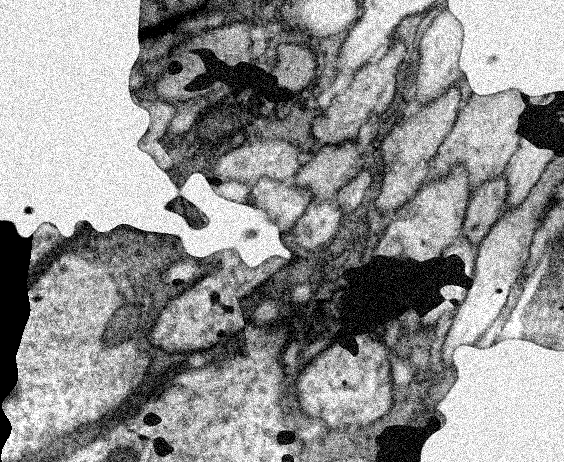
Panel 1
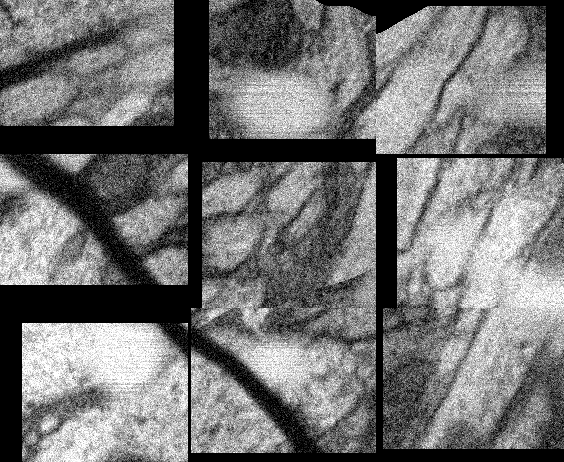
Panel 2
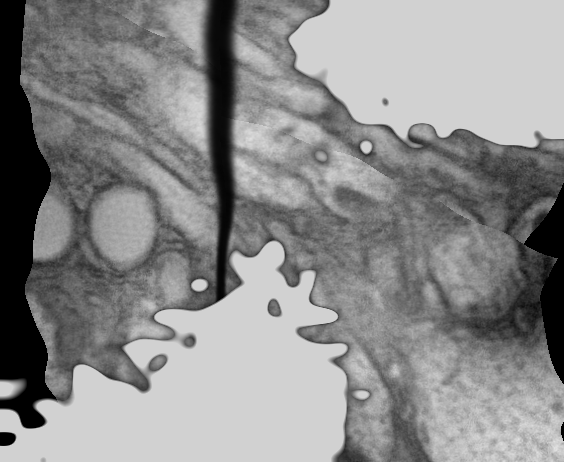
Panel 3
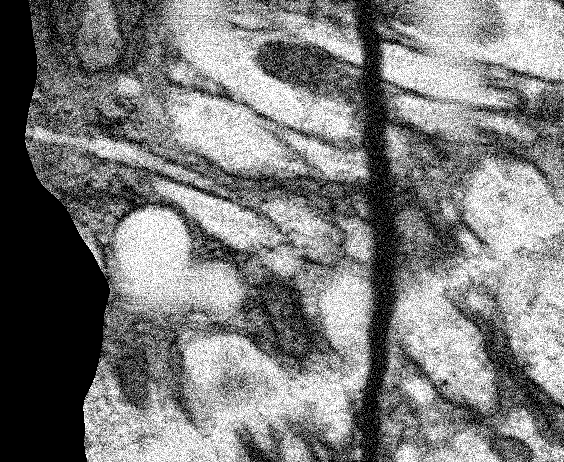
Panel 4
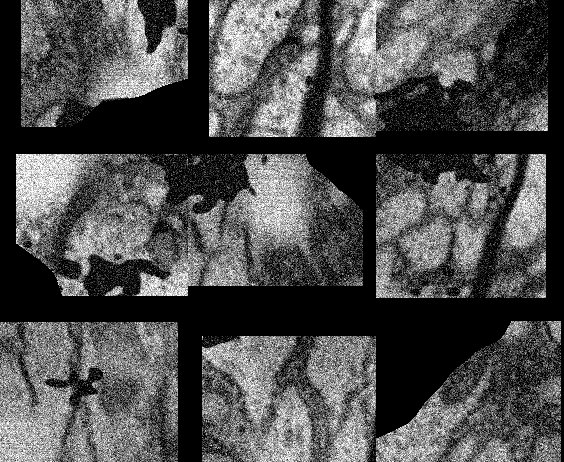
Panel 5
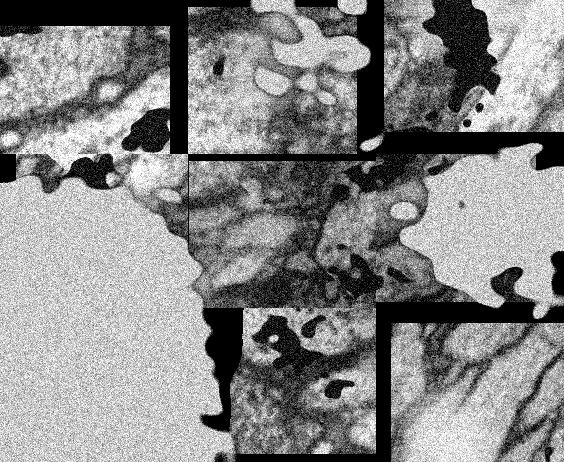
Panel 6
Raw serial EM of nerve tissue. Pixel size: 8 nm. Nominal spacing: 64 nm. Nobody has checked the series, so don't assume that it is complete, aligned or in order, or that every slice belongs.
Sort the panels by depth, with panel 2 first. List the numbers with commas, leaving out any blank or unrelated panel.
2, 6, 5, 1, 3, 4

